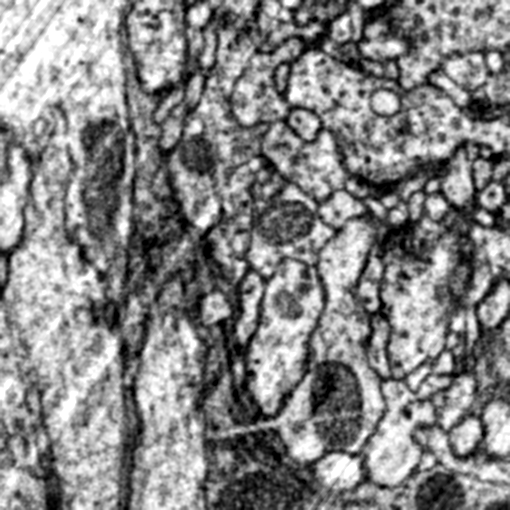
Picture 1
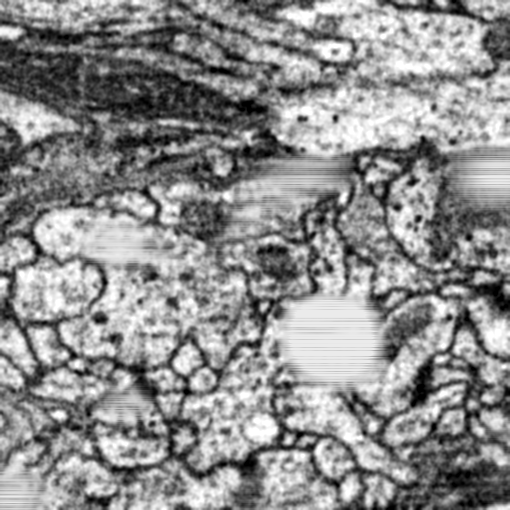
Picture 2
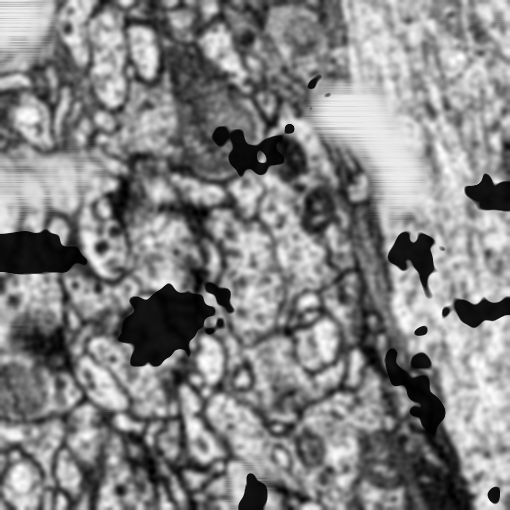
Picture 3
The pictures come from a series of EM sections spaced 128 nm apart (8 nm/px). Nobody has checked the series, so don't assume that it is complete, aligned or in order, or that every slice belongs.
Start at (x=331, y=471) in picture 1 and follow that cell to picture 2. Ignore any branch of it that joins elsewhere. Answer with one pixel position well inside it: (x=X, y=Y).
(x=15, y=251)

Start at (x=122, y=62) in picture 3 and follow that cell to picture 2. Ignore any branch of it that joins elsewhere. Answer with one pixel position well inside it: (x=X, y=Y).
(x=49, y=352)

